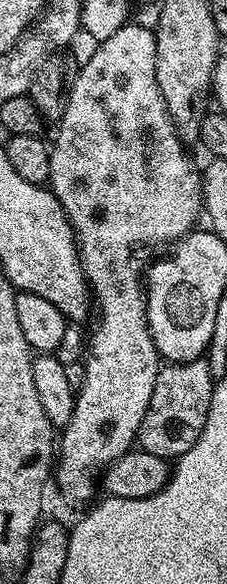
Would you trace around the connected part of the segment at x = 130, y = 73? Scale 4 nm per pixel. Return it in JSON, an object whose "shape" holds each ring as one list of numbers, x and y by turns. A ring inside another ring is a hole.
{"shape":[[125,24,120,27,118,31,114,32,112,36,108,37,108,39,104,39,99,41,97,45,94,47,95,50,91,52,90,59,83,61,78,68,78,75,76,76,75,83,72,84,71,94,68,96,67,106,63,110,63,114,60,119,56,122,56,127,58,127,58,135,55,136,54,142,52,138,52,145,50,146,50,180,48,183,49,189,54,191,54,195,56,196,56,200,60,200,60,204,64,208,64,212,68,216,68,220,70,221,70,227,74,230,74,240,78,244,78,255,82,257,82,271,86,274,86,281,92,291,92,302,96,307,98,306,98,319,94,322,94,331,90,334,90,355,87,358,84,358,84,365,86,367,86,371,84,372,84,380,82,381,82,385,77,387,76,397,74,399,74,411,72,412,72,420,68,420,68,424,61,431,60,434,60,445,56,450,56,482,58,478,58,494,63,498,64,501,67,502,70,506,82,506,81,508,86,508,91,505,95,501,94,498,94,486,96,490,96,483,99,481,100,475,103,470,105,470,108,464,112,464,112,460,116,460,120,456,124,456,128,453,132,447,138,441,138,429,140,428,140,424,144,420,144,416,148,412,148,404,152,400,152,388,156,388,156,376,158,375,158,371,160,369,160,355,158,353,158,349,156,348,156,344,152,340,152,336,150,335,150,329,148,328,148,320,146,319,146,291,144,289,143,279,140,277,140,270,138,274,138,270,134,267,134,262,130,257,134,254,134,249,137,246,158,246,161,242,167,242,167,244,173,244,178,241,178,239,183,238,185,234,190,233,191,230,195,229,199,225,198,217,201,219,204,214,204,187,202,184,202,176,199,170,199,167,194,167,194,162,189,158,187,147,182,145,181,140,178,138,177,132,174,130,174,125,172,124,172,120,168,116,168,112,166,111,166,105,164,104,164,96,160,96,160,84,156,84,156,40,154,39,153,29,149,25,147,26,132,26,132,24]]}

